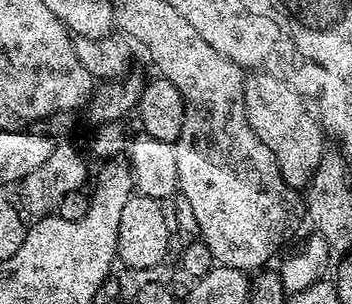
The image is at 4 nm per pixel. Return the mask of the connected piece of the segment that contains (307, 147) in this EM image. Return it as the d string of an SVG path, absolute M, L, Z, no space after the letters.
M254 73L245 80L244 83L244 109L248 113L248 125L252 133L256 135L272 153L284 181L295 189L306 189L310 184L310 179L316 173L317 166L320 165L324 152L322 139L324 132L316 118L315 112L308 106L307 100L301 95L297 95L287 83L283 83L276 75L269 73Z

